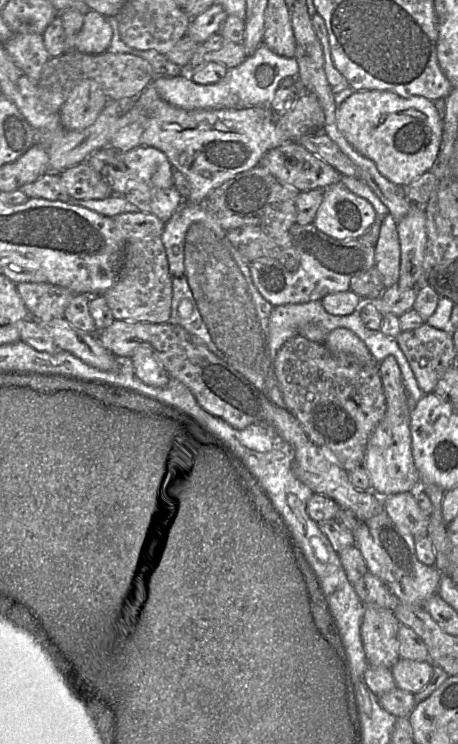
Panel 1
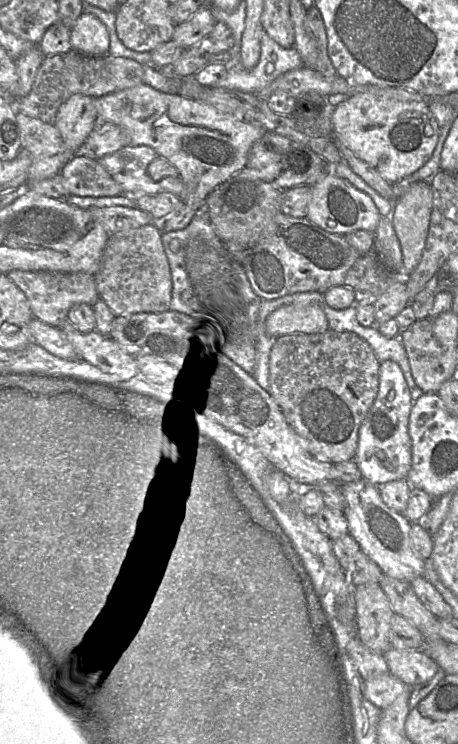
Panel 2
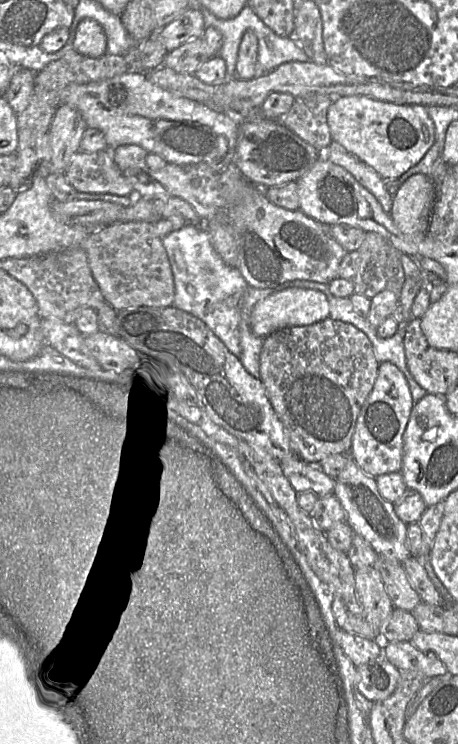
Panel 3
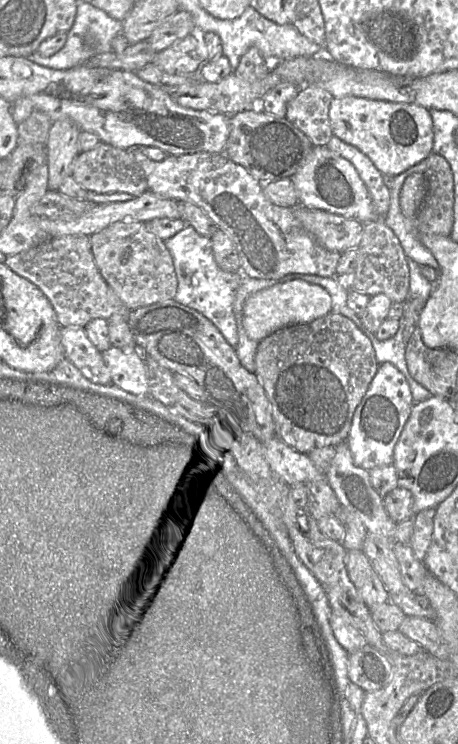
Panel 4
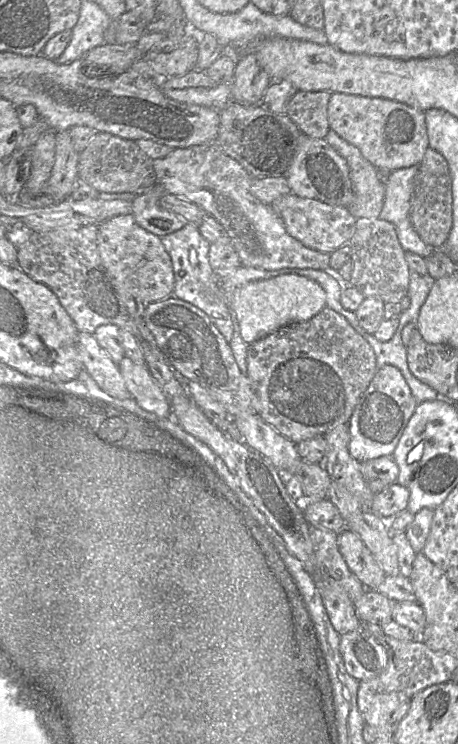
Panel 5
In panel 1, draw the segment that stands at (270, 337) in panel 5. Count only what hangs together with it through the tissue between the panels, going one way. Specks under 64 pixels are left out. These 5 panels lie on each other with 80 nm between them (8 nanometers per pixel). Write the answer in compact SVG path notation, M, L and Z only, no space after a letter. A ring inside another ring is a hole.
M296 335L278 350L274 361L274 373L286 410L296 417L308 438L327 452L346 472L363 466L368 440L386 412L386 398L378 366L343 364L323 343Z

